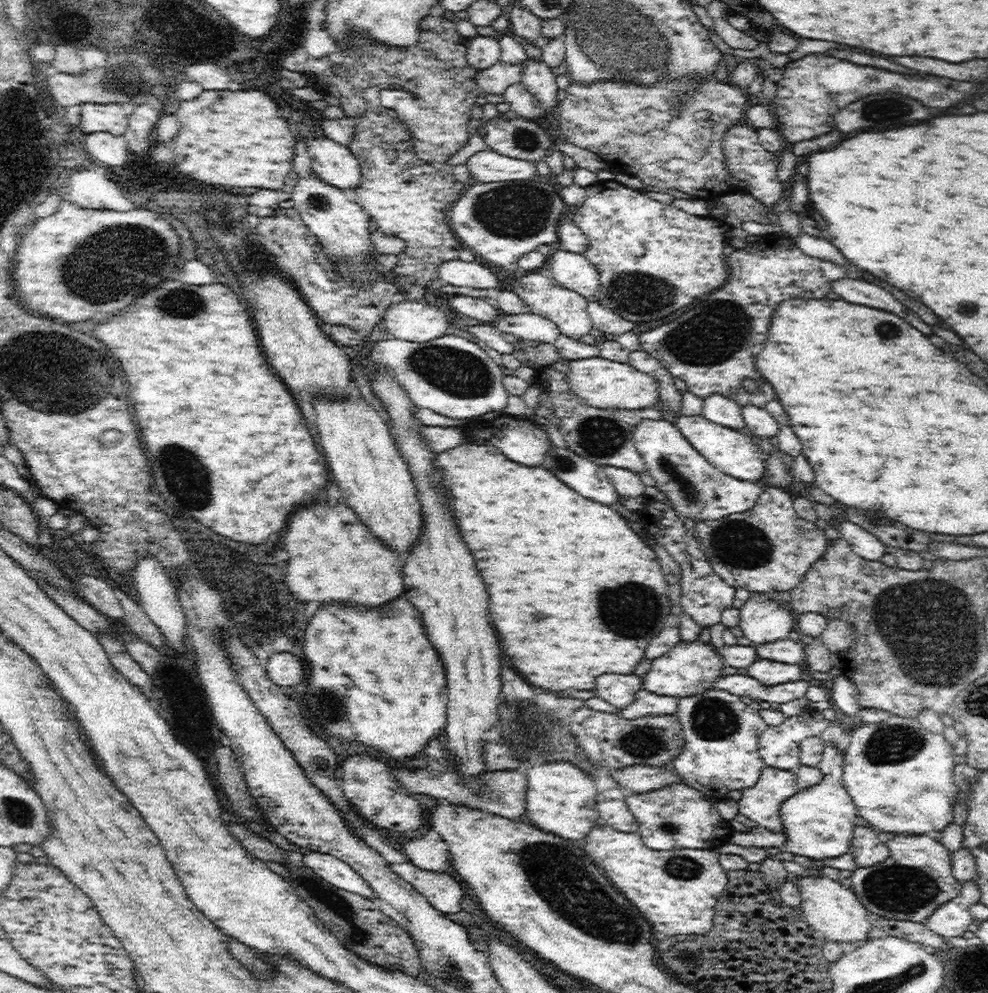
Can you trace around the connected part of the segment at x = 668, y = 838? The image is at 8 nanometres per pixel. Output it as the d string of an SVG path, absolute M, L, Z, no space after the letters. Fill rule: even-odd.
M684 781L650 790L646 793L627 793L627 805L636 817L639 828L637 832L641 834L642 840L646 842L648 848L654 850L672 850L679 848L693 849L714 849L723 844L730 843L729 836L734 832L729 821L722 818L717 809L717 800L708 798L699 790L688 786Z

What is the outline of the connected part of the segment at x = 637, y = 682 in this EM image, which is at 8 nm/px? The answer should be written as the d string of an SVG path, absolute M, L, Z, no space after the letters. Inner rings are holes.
M604 674L596 682L596 696L616 708L626 708L636 700L636 694L642 690L642 680L636 674Z

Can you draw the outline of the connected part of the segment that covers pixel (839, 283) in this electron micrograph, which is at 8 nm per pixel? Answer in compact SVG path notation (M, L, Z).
M860 276L856 279L844 277L832 281L831 291L836 292L840 298L844 298L848 302L854 302L854 304L866 304L872 308L882 308L882 310L894 312L902 318L906 314L906 308L888 290L860 280Z

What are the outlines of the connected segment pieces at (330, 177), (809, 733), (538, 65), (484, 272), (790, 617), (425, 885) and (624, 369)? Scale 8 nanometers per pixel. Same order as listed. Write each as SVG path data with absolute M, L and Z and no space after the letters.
M308 138L308 154L312 158L312 170L332 187L355 190L360 186L361 170L347 146L330 138Z
M811 705L800 714L785 717L778 726L768 725L760 736L758 750L765 765L795 771L799 764L800 743L809 737L819 737L829 720Z
M527 60L522 74L522 83L536 97L544 109L555 109L560 105L562 93L556 86L554 70L543 60Z
M452 260L440 264L438 276L444 282L454 286L470 286L470 288L499 288L500 282L498 276L480 263L479 260L474 262L464 262L464 260Z
M754 592L739 608L739 626L743 636L754 644L788 639L794 628L794 614L787 604Z
M406 861L392 864L391 869L409 882L431 905L444 915L461 910L460 899L466 894L462 886L449 874L436 874L422 870L419 866Z
M600 356L580 358L567 362L570 373L567 374L572 391L586 405L605 409L643 409L660 407L658 380L644 371L640 371L630 363L611 361Z

